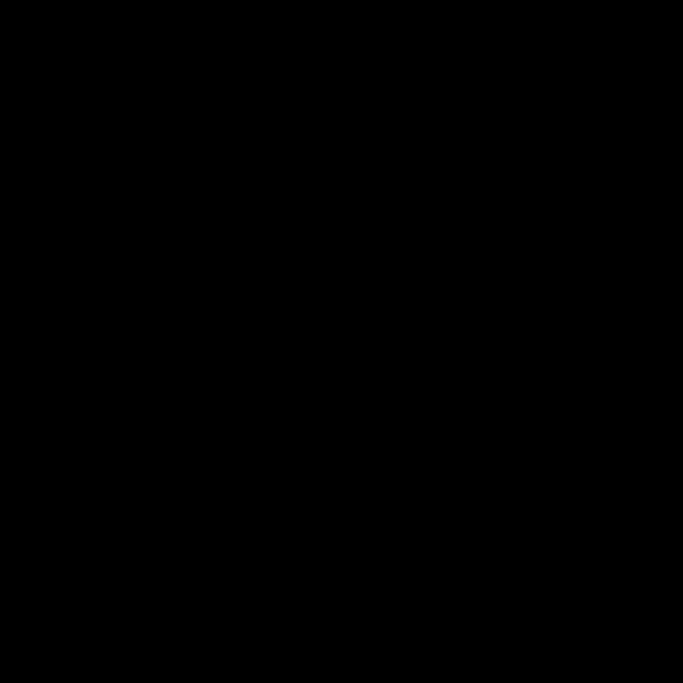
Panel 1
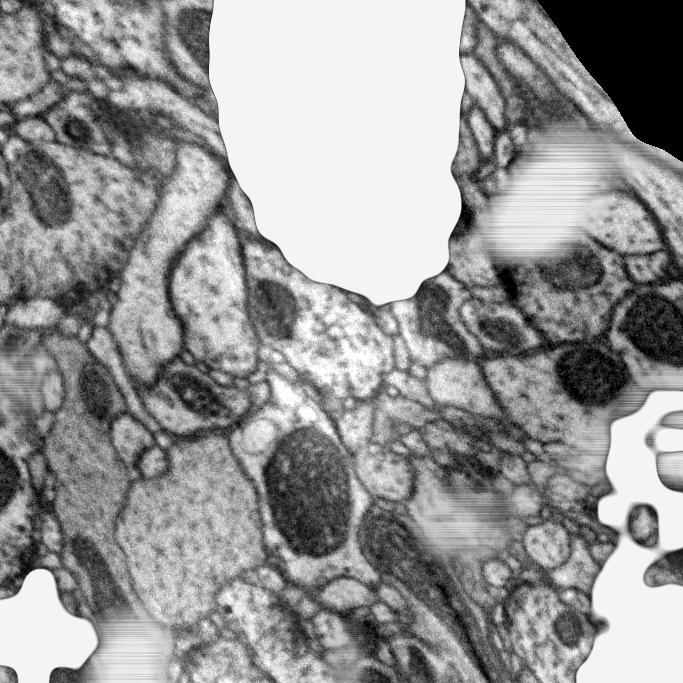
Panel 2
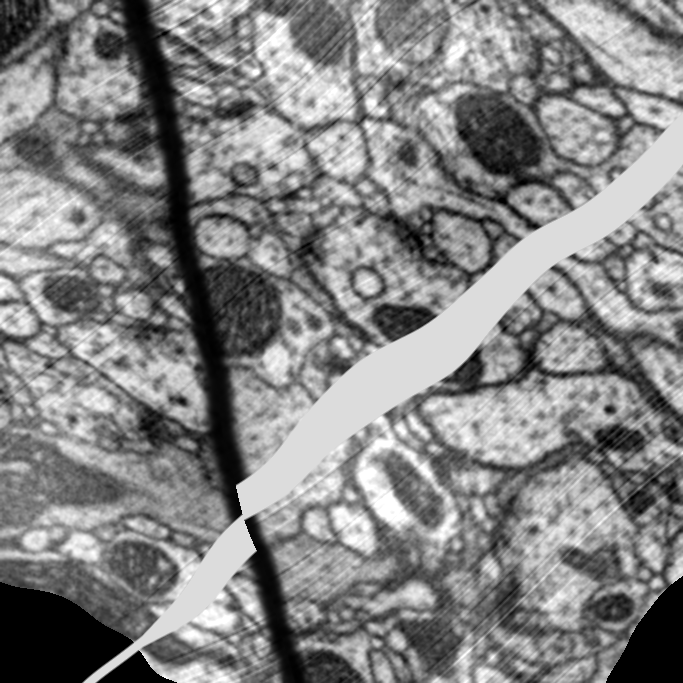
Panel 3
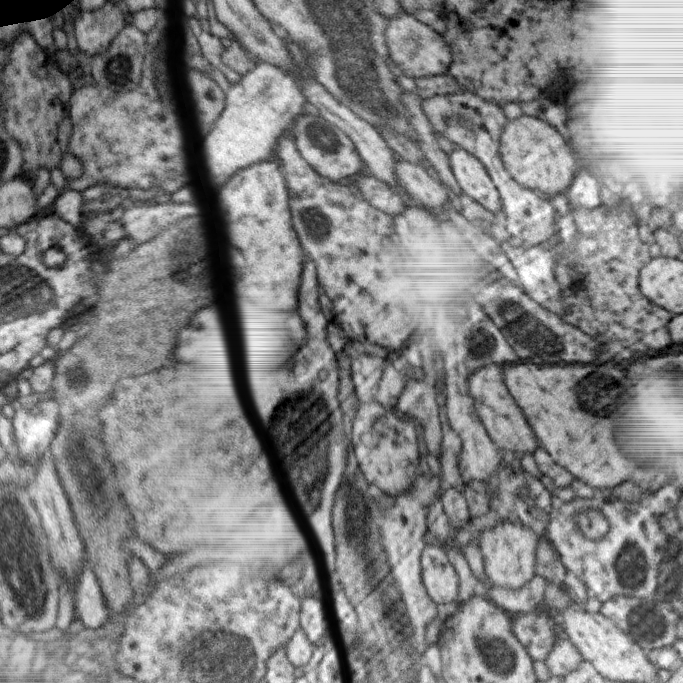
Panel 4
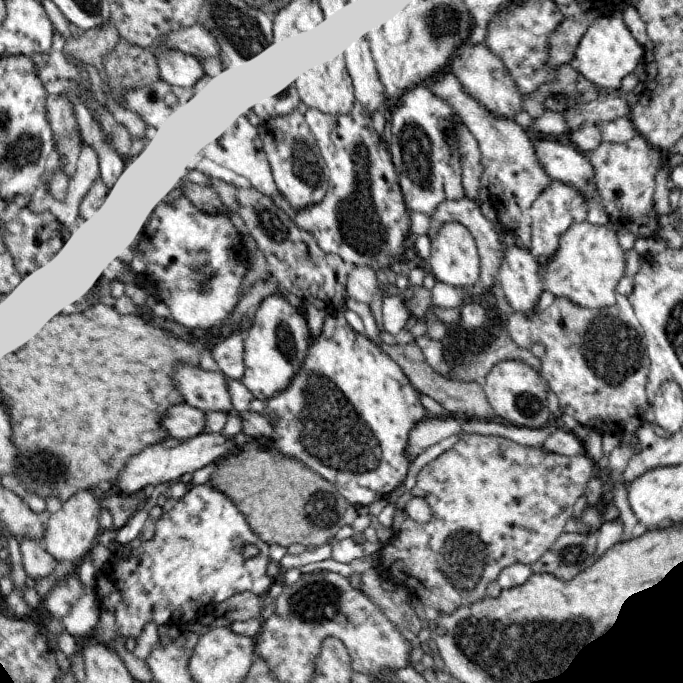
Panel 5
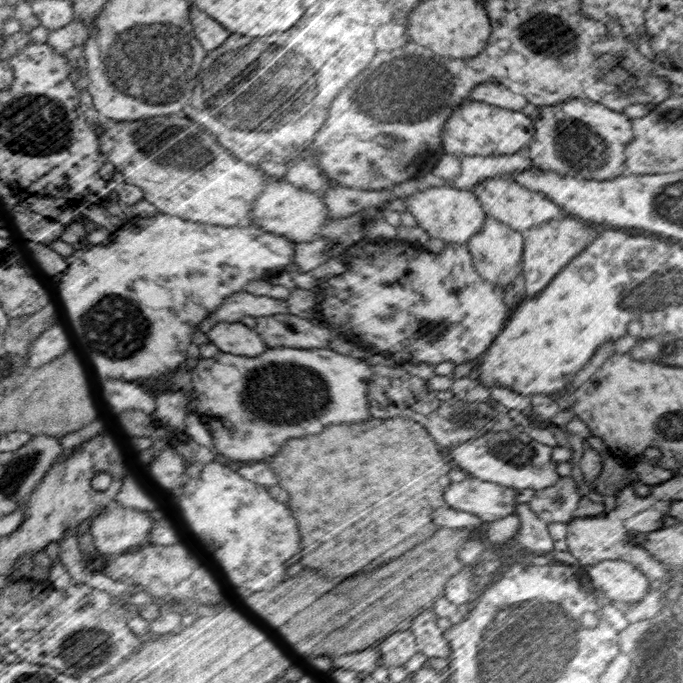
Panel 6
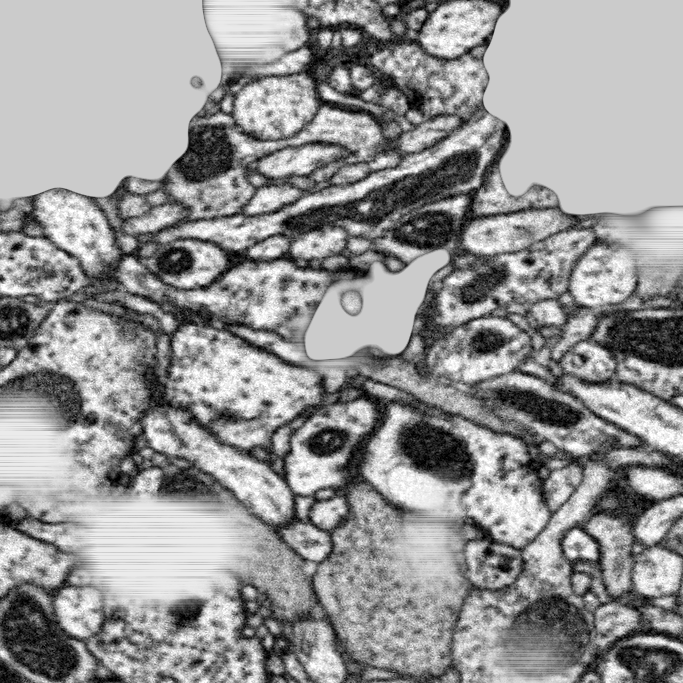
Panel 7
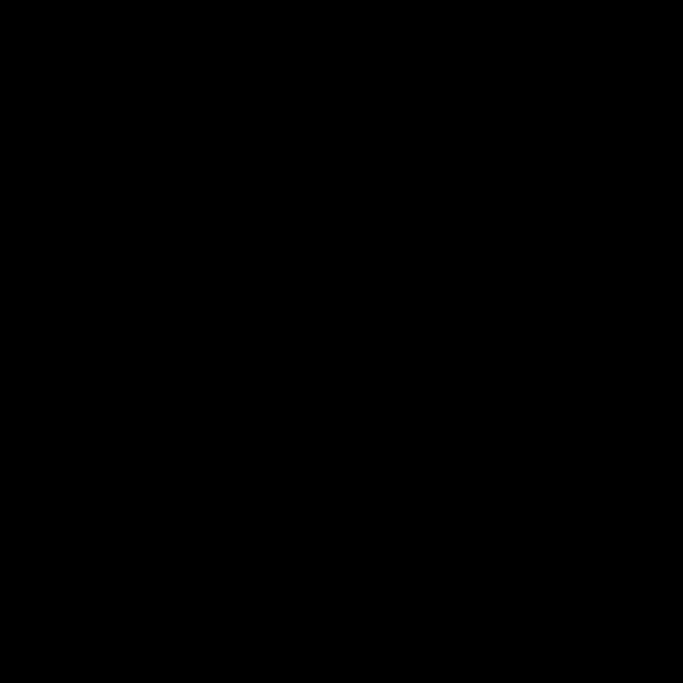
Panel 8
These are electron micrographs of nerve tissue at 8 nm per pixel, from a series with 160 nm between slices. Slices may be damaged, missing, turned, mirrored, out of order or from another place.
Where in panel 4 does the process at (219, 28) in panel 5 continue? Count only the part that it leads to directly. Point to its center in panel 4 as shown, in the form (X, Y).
(481, 664)

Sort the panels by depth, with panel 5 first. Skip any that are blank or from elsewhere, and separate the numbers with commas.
5, 7, 4, 2, 3, 6

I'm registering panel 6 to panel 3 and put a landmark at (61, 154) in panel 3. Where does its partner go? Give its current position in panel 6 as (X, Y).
(48, 351)

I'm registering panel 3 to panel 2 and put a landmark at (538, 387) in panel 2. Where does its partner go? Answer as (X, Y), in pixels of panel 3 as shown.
(315, 73)

